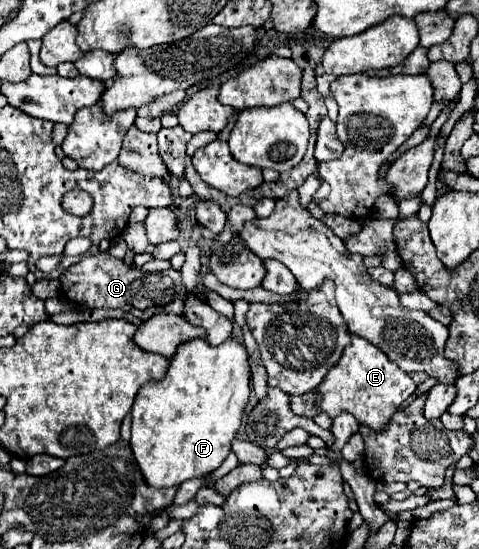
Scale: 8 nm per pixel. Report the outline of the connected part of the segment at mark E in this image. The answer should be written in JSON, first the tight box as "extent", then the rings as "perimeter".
{"extent":[317,335,417,431],"perimeter":[[[351,335],[351,345],[345,347],[339,363],[327,373],[325,381],[317,389],[321,393],[319,407],[329,417],[337,417],[347,411],[355,415],[359,423],[381,431],[387,427],[397,407],[413,395],[417,383],[405,371],[399,371],[399,367],[395,367],[395,363],[391,363],[381,349],[365,343],[365,339],[357,335]]]}

